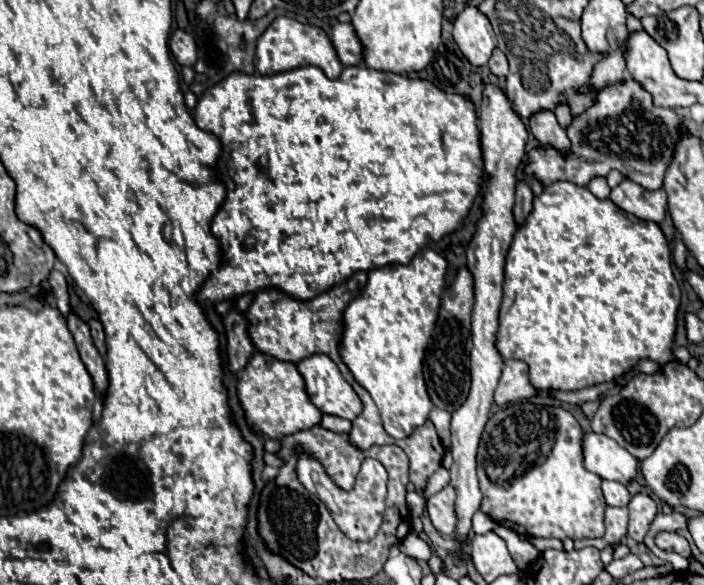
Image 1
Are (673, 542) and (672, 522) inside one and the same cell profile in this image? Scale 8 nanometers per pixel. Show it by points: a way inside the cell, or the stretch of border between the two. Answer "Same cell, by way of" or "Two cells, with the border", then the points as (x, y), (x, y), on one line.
Two cells, with the border (658, 548), (656, 546), (655, 539), (660, 532), (677, 532)

